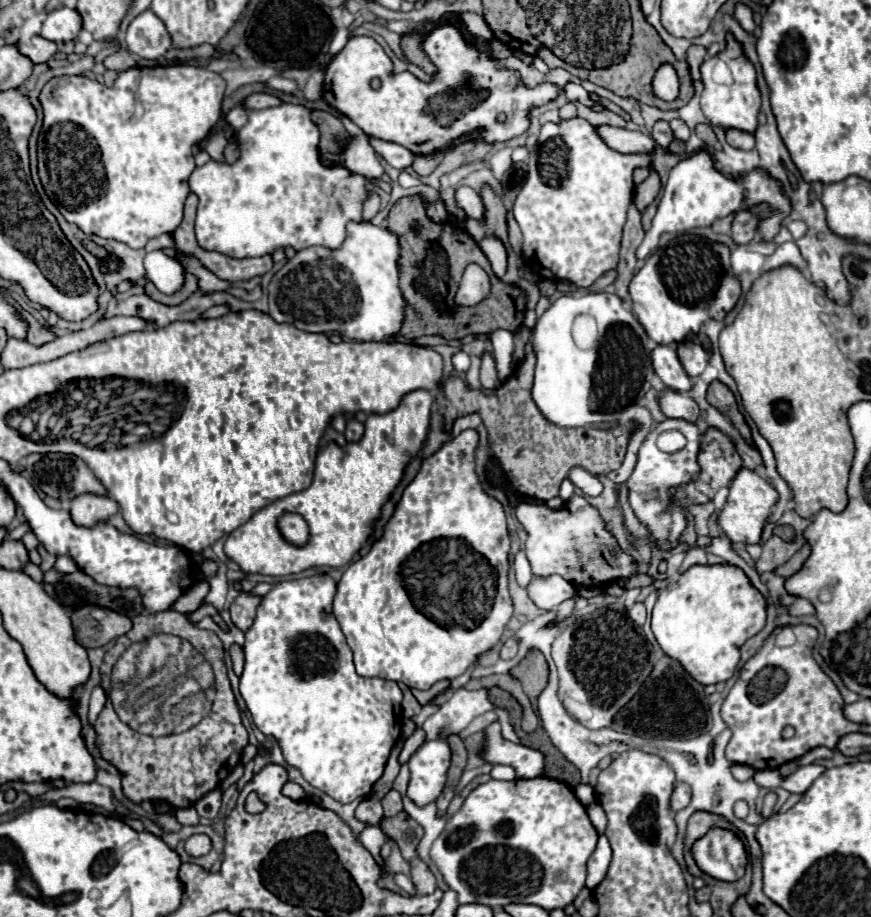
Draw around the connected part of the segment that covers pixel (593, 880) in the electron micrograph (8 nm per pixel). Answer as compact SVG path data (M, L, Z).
M600 836L600 838L598 838L598 846L596 846L596 850L592 852L592 856L590 856L590 860L588 860L586 888L588 888L590 892L592 892L592 890L606 878L610 860L612 860L612 848L610 848L610 842L608 842L606 836Z

